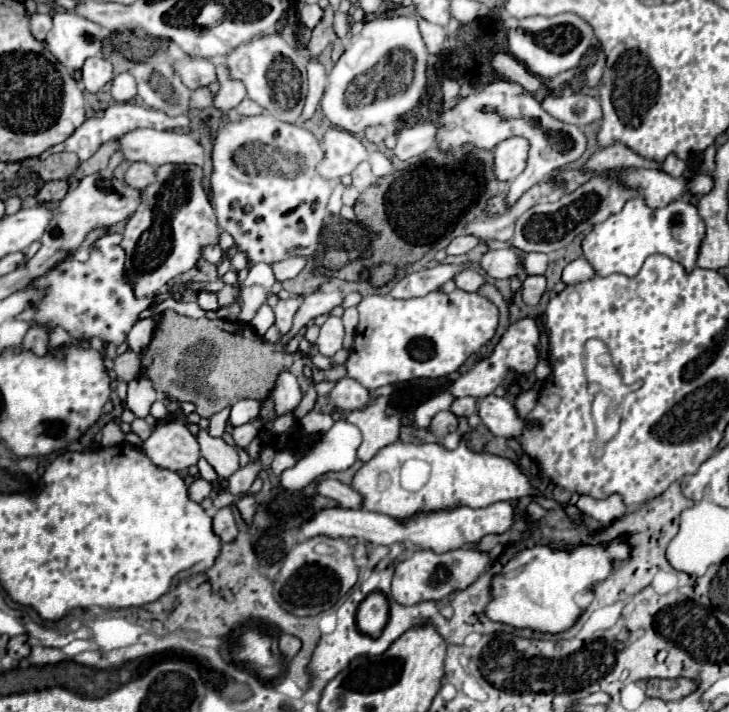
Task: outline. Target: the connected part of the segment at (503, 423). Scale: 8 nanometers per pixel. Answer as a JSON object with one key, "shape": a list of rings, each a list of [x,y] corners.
{"shape":[[[493,394],[479,400],[479,416],[481,416],[481,422],[495,436],[501,436],[505,440],[519,438],[527,426],[537,424],[535,420],[521,418],[515,410],[515,404],[509,398],[499,398]]]}

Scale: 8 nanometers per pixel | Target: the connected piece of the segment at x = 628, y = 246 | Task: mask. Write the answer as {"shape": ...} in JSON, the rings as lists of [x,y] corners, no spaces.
{"shape":[[[633,198],[625,202],[623,210],[611,214],[605,222],[593,226],[593,230],[581,240],[585,260],[593,266],[595,276],[609,276],[613,272],[625,276],[637,276],[645,258],[651,254],[665,254],[679,262],[685,272],[697,268],[697,256],[705,238],[705,222],[697,212],[697,206],[687,200],[673,200],[663,208],[649,208],[645,200]]]}

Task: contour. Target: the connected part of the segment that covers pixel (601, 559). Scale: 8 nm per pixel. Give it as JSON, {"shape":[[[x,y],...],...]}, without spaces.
{"shape":[[[617,538],[611,544],[579,546],[571,552],[551,550],[547,546],[521,550],[503,566],[501,574],[493,578],[493,598],[487,606],[487,616],[495,622],[511,624],[515,628],[563,632],[581,616],[581,608],[575,602],[577,594],[583,594],[595,582],[605,580],[613,562],[625,560],[627,556],[629,546],[625,544],[625,538]]]}

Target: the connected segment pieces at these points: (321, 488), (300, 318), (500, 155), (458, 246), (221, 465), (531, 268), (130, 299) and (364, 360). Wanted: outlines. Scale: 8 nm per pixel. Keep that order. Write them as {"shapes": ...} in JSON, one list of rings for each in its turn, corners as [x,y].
{"shapes":[[[[323,480],[319,486],[317,486],[317,492],[323,494],[323,496],[329,496],[333,500],[337,500],[341,506],[345,508],[353,508],[353,510],[359,510],[363,508],[363,498],[357,490],[353,490],[351,486],[345,486],[337,480]]],[[[331,290],[331,292],[313,292],[303,298],[303,304],[299,312],[295,314],[291,336],[295,336],[305,324],[321,314],[329,314],[333,308],[343,304],[343,292],[341,290]]],[[[511,136],[495,146],[495,176],[503,182],[515,180],[527,166],[529,140]]],[[[465,234],[465,236],[457,236],[449,246],[447,246],[447,254],[465,254],[471,248],[475,248],[479,244],[479,238],[473,234]]],[[[199,430],[197,442],[201,446],[201,456],[215,468],[219,480],[227,480],[241,468],[237,448],[227,444],[223,438],[213,438],[207,434],[207,430]]],[[[537,252],[528,253],[524,260],[527,275],[543,275],[549,263],[549,255]]],[[[109,232],[91,246],[87,262],[67,260],[61,262],[59,268],[49,270],[41,278],[37,278],[31,286],[45,290],[47,294],[43,296],[39,308],[27,308],[21,318],[33,320],[41,326],[61,326],[77,340],[89,340],[91,336],[97,336],[103,342],[113,342],[117,346],[125,342],[129,330],[137,322],[139,312],[143,312],[151,304],[159,304],[171,294],[163,292],[157,298],[135,298],[131,284],[125,278],[125,252],[121,250],[119,242],[121,234]]],[[[455,290],[451,294],[431,292],[423,298],[411,300],[397,300],[375,294],[365,296],[357,306],[357,310],[359,310],[359,324],[355,328],[355,342],[351,348],[351,356],[345,362],[345,366],[347,376],[357,380],[369,390],[415,378],[441,378],[459,370],[459,366],[471,354],[479,352],[481,346],[491,342],[499,324],[499,310],[491,300],[487,300],[477,292],[463,292],[463,290]]]]}

